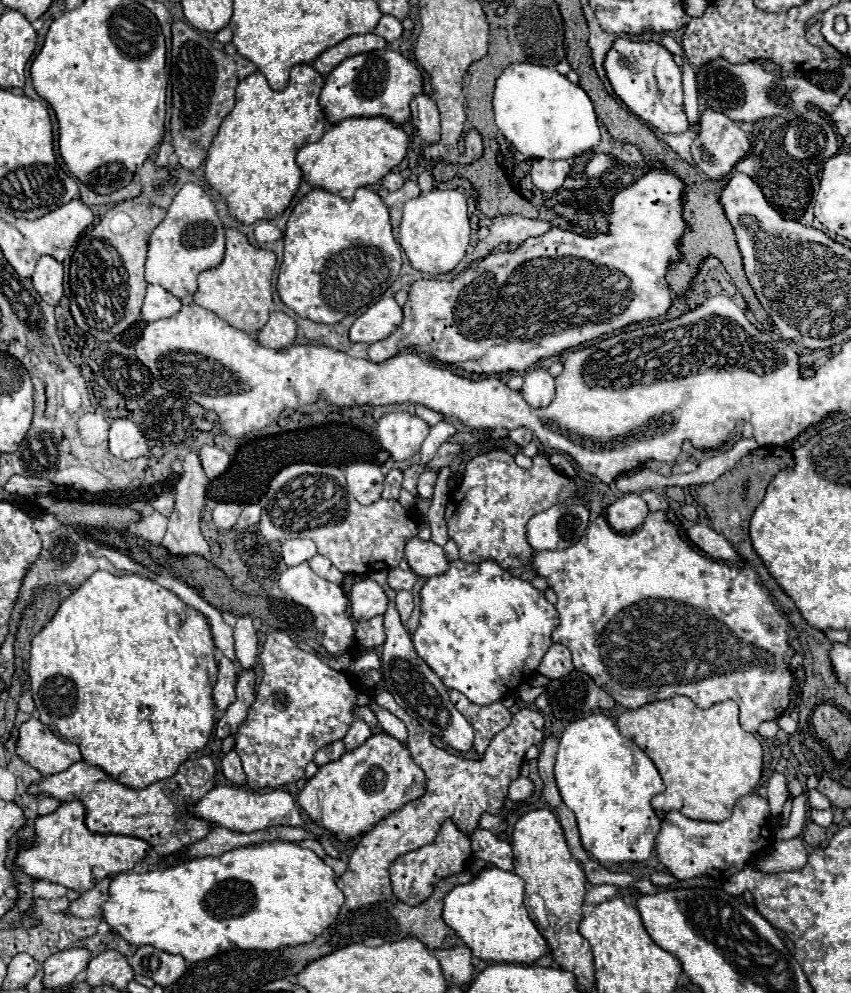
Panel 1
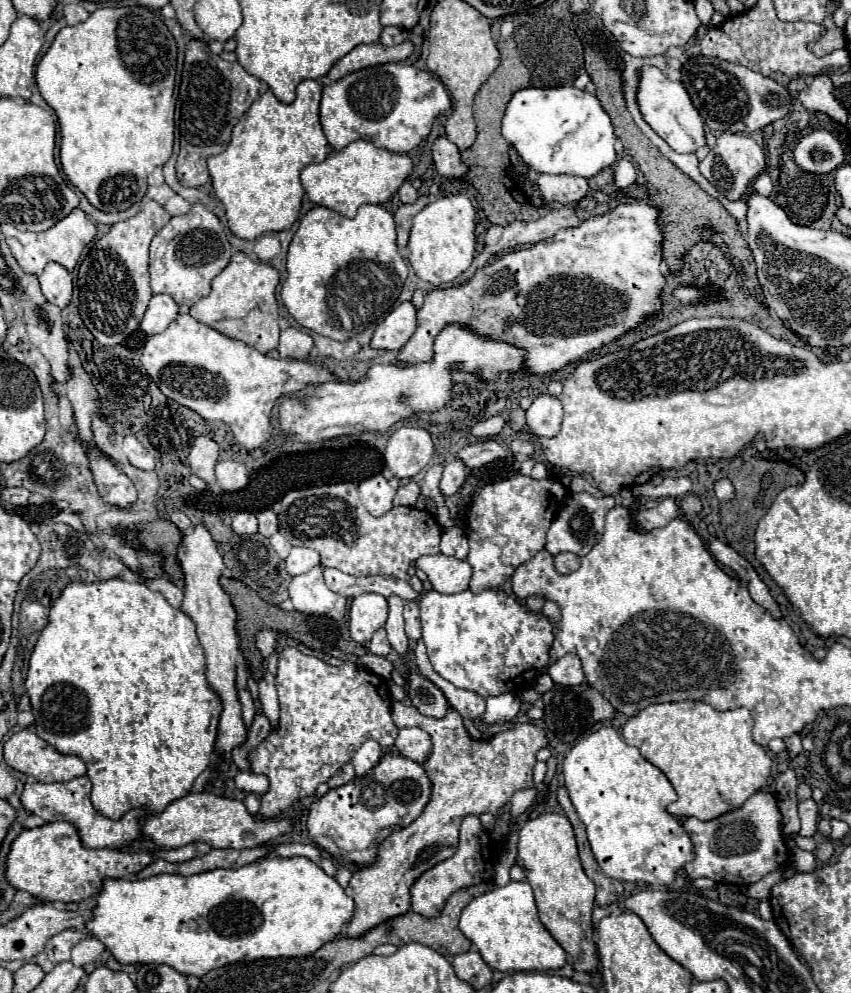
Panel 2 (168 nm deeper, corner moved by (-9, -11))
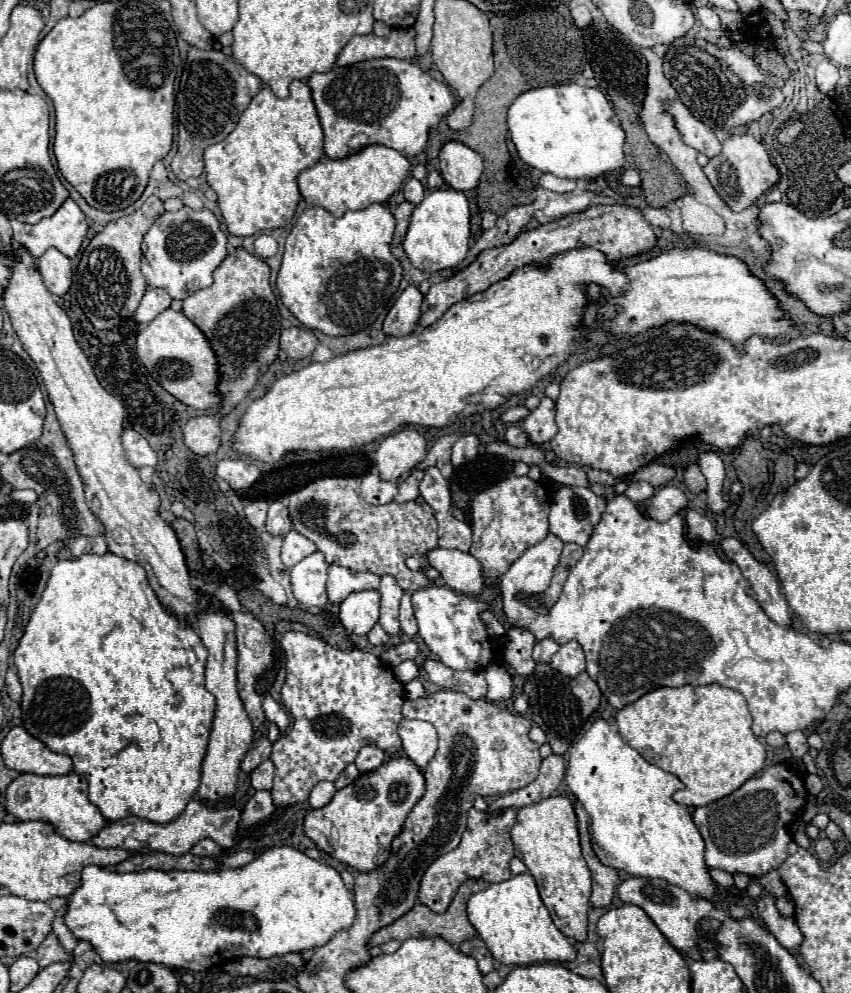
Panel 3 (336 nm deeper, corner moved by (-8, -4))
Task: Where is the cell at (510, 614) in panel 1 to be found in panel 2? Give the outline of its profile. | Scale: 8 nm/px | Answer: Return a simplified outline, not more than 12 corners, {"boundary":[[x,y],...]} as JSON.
{"boundary":[[501,589],[427,591],[435,671],[483,697],[549,667],[551,623]]}

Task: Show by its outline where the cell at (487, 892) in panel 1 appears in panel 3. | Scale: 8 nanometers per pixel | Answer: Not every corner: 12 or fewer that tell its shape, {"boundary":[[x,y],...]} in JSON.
{"boundary":[[524,872],[470,896],[468,920],[506,966],[568,962]]}

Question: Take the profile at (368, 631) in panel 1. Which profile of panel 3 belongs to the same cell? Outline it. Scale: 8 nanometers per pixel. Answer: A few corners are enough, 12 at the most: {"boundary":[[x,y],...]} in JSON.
{"boundary":[[380,624],[368,632],[368,640],[374,646],[384,646],[388,634]]}

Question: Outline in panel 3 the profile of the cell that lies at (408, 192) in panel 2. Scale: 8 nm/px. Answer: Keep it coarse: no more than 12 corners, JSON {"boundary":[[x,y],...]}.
{"boundary":[[408,178],[402,192],[412,204],[422,202],[424,188],[416,178]]}

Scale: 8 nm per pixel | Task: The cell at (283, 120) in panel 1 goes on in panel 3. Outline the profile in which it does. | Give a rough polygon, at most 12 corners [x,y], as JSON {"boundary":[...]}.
{"boundary":[[306,80],[204,150],[228,232],[286,226],[324,154]]}

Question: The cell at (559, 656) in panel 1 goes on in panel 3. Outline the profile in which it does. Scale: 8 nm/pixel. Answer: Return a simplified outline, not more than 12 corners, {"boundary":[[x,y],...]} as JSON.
{"boundary":[[576,640],[562,644],[550,666],[574,678],[584,672],[584,652]]}

